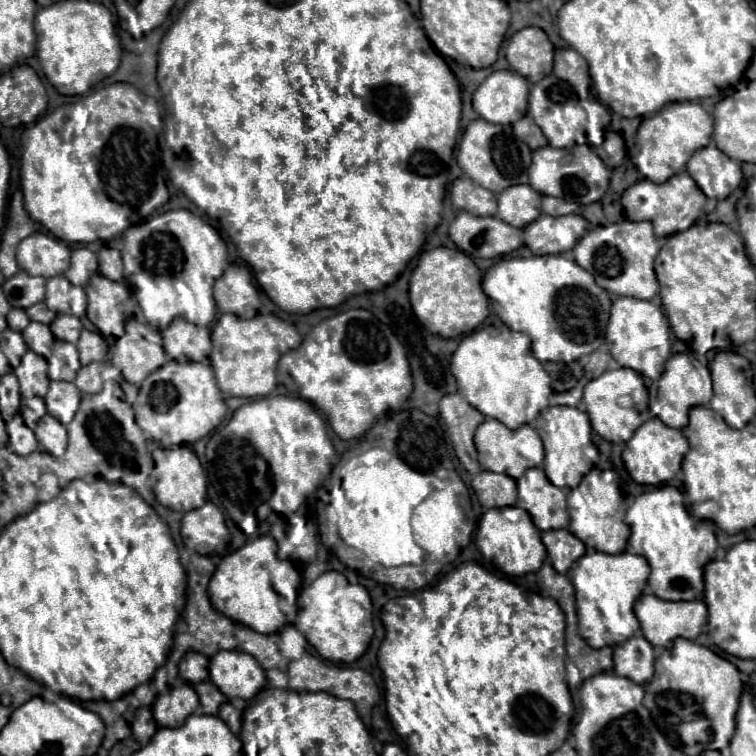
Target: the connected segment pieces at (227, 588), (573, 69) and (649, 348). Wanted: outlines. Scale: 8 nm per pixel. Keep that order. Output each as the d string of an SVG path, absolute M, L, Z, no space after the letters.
M265 535L249 541L245 547L223 557L215 575L211 577L209 597L219 613L251 627L257 633L269 635L279 633L283 625L294 621L299 587L301 587L300 572L293 562L277 557L275 540Z
M557 49L553 73L559 79L571 83L575 93L579 95L579 99L589 97L589 87L591 87L589 67L587 67L585 59L581 59L581 55L577 55L577 51L573 51L573 49Z
M617 297L613 301L605 341L609 345L609 353L621 367L629 367L649 379L661 377L663 365L671 355L670 326L669 323L665 323L661 309L651 305L649 301L639 301L631 297Z

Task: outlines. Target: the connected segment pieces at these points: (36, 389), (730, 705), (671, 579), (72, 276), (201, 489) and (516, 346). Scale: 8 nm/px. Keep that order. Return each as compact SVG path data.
M27 351L21 357L21 365L15 369L15 375L21 385L21 395L27 397L43 397L49 389L49 377L47 377L47 361L33 353Z
M677 639L673 649L665 649L655 659L653 681L645 685L649 693L661 693L661 691L689 693L703 705L705 717L709 719L713 731L707 749L725 749L729 745L731 735L735 733L735 713L739 707L741 687L743 687L741 673L731 661L715 655L711 649L697 645L695 641L689 639Z
M663 485L639 495L627 509L625 523L631 527L629 547L649 561L649 587L659 599L693 601L703 593L703 567L715 559L717 539L709 521L695 521L675 487Z
M85 247L75 249L71 255L71 267L65 271L65 277L73 285L85 285L89 277L97 271L97 255Z
M179 447L179 449L155 449L153 451L155 459L155 469L153 469L153 479L155 479L155 497L161 505L187 513L191 509L203 507L205 505L205 495L207 495L207 477L205 471L197 459L197 455L191 451L191 447Z
M505 325L479 327L463 337L451 357L451 373L457 379L459 393L465 395L473 407L509 429L531 423L549 405L553 393L551 377L533 357L529 337L509 331Z

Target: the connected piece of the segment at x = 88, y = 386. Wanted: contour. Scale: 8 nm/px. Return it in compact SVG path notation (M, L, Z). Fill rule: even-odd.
M89 363L85 367L81 367L81 371L77 373L75 385L79 387L81 393L99 393L103 387L103 379L101 379L101 363Z

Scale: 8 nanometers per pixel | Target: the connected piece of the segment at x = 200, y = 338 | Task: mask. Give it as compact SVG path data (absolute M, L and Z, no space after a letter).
M181 317L161 331L167 355L179 363L207 361L211 355L211 339L207 327L197 327Z

